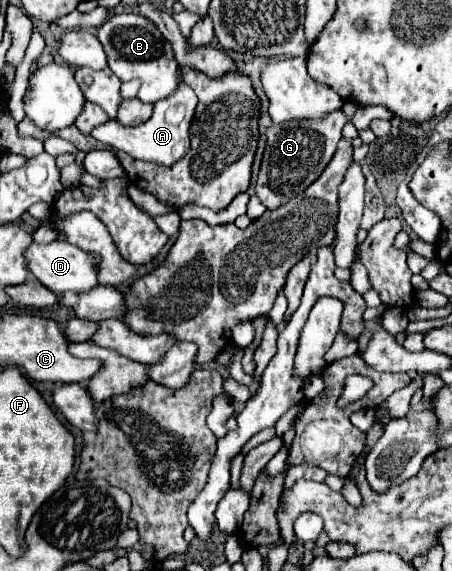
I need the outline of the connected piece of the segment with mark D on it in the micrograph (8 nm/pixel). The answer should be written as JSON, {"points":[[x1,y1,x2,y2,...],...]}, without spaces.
{"points":[[51,242,51,244,31,244,25,252,27,258,27,268,29,272,43,282,53,292,67,292,63,288,75,288,73,292,87,292,97,286,97,274,99,274,99,254,87,254,79,250,77,246,69,242]]}

